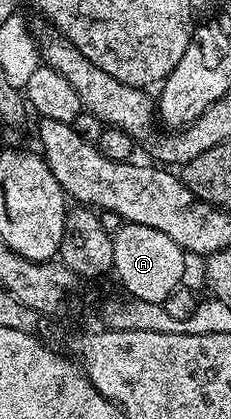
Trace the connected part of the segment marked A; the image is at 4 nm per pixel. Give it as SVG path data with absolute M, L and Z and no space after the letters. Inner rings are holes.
M151 227L134 228L135 235L118 235L113 238L113 275L123 282L128 296L141 301L166 304L167 294L183 279L183 266L188 256L182 247L171 239L155 239Z

